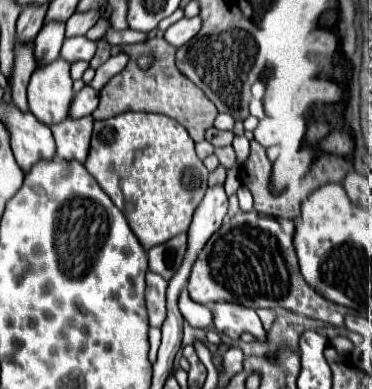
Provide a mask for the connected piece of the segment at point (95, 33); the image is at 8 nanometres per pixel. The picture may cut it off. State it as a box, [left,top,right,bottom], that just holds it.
[86,19,111,41]

